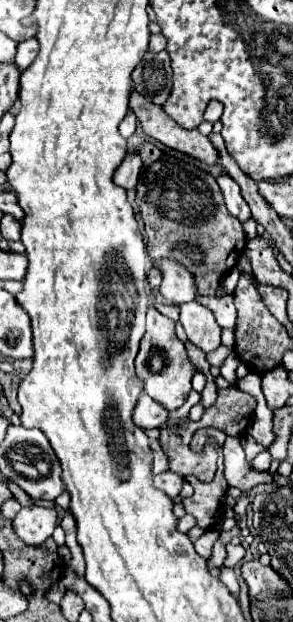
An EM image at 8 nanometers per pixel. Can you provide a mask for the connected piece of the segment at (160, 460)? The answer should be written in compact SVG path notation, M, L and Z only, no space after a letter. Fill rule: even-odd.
M154 440L152 442L152 450L154 450L154 464L152 464L152 472L154 474L160 474L160 472L166 472L168 470L168 456L166 452L162 450L160 442Z

